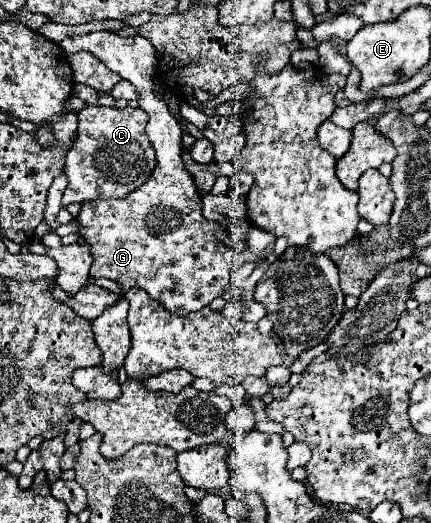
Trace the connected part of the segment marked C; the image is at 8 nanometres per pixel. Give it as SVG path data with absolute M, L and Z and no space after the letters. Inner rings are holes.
M75 83L73 93L87 93L89 99L87 105L77 111L79 135L65 157L65 175L69 179L69 185L63 193L61 205L67 207L69 203L127 197L149 179L157 165L155 149L145 135L145 125L149 117L145 117L143 109L117 109L95 105L97 91L81 83Z

